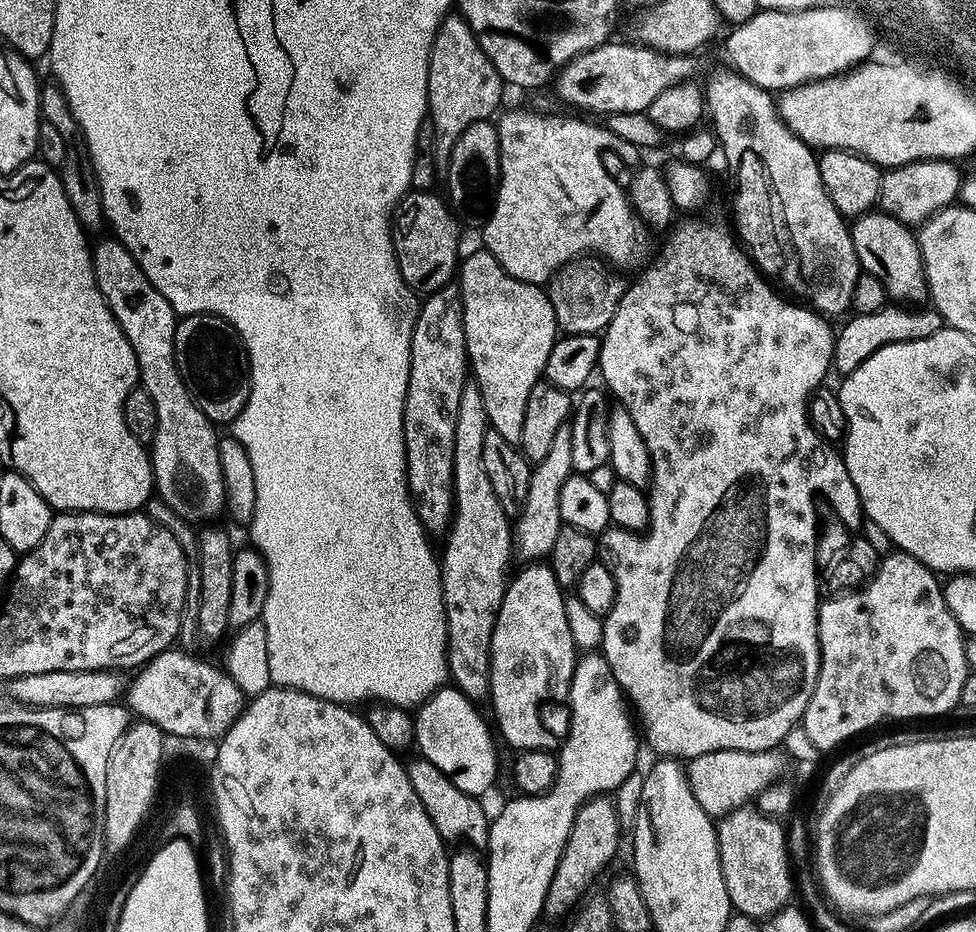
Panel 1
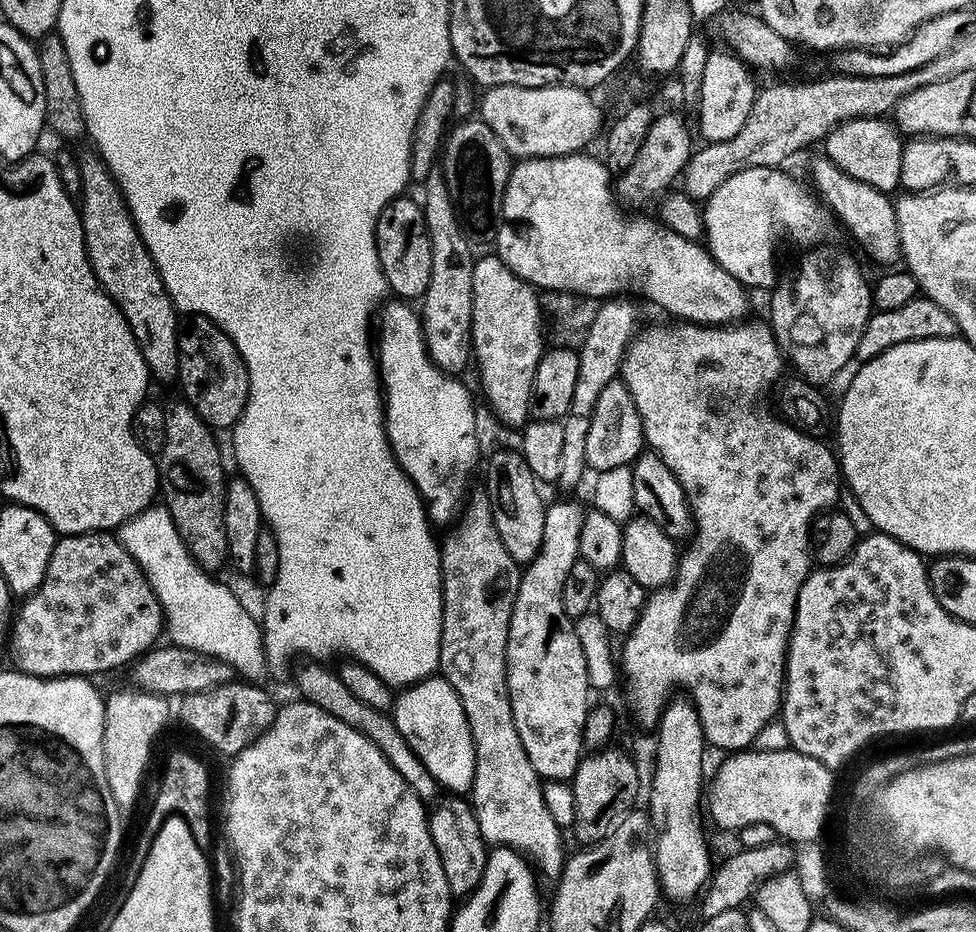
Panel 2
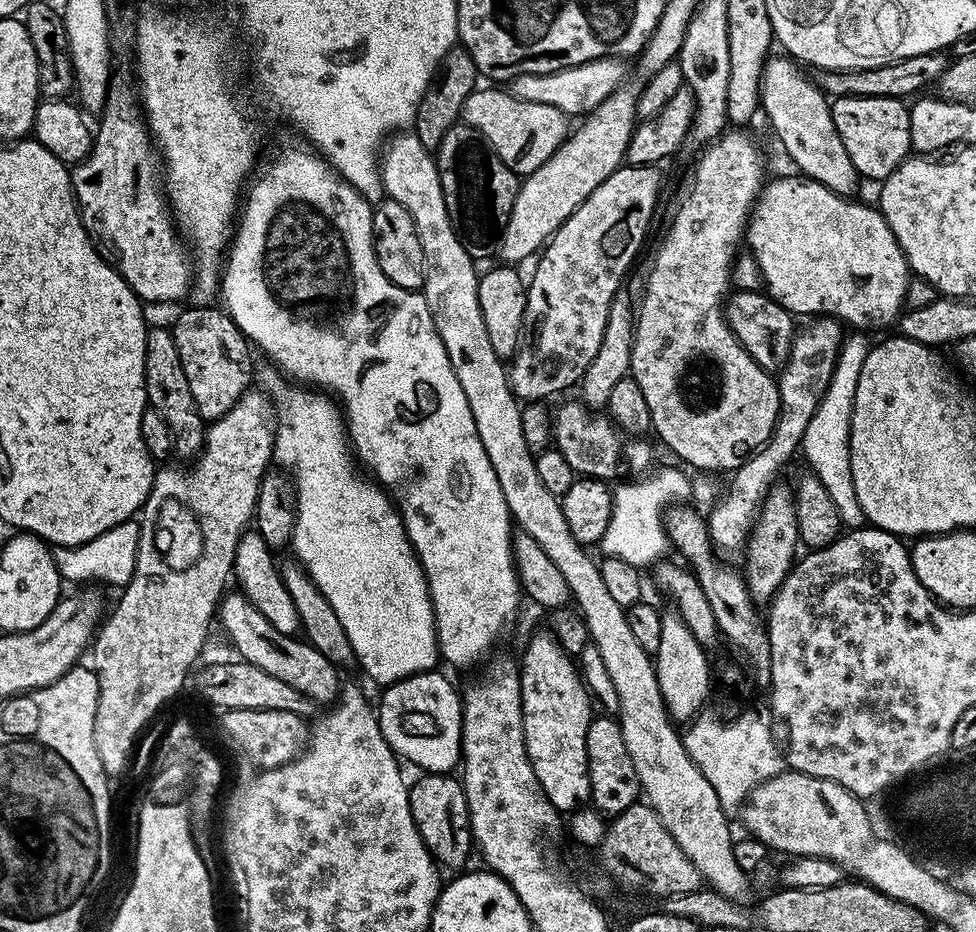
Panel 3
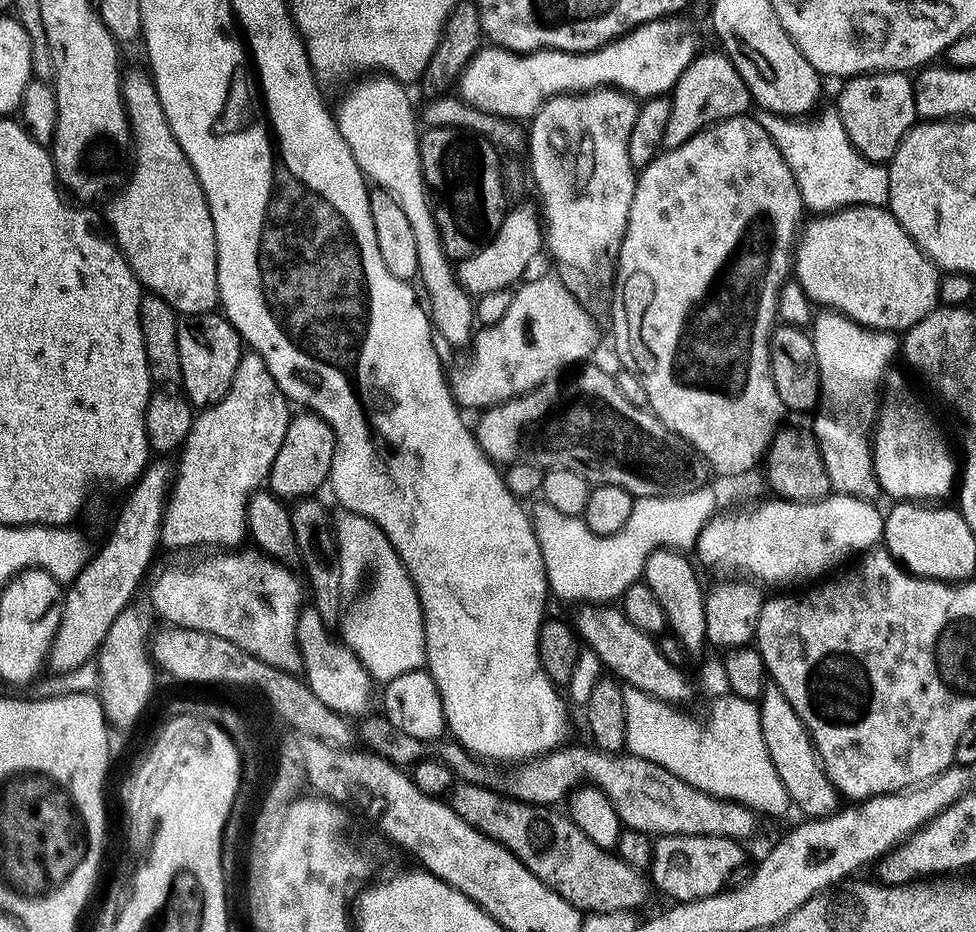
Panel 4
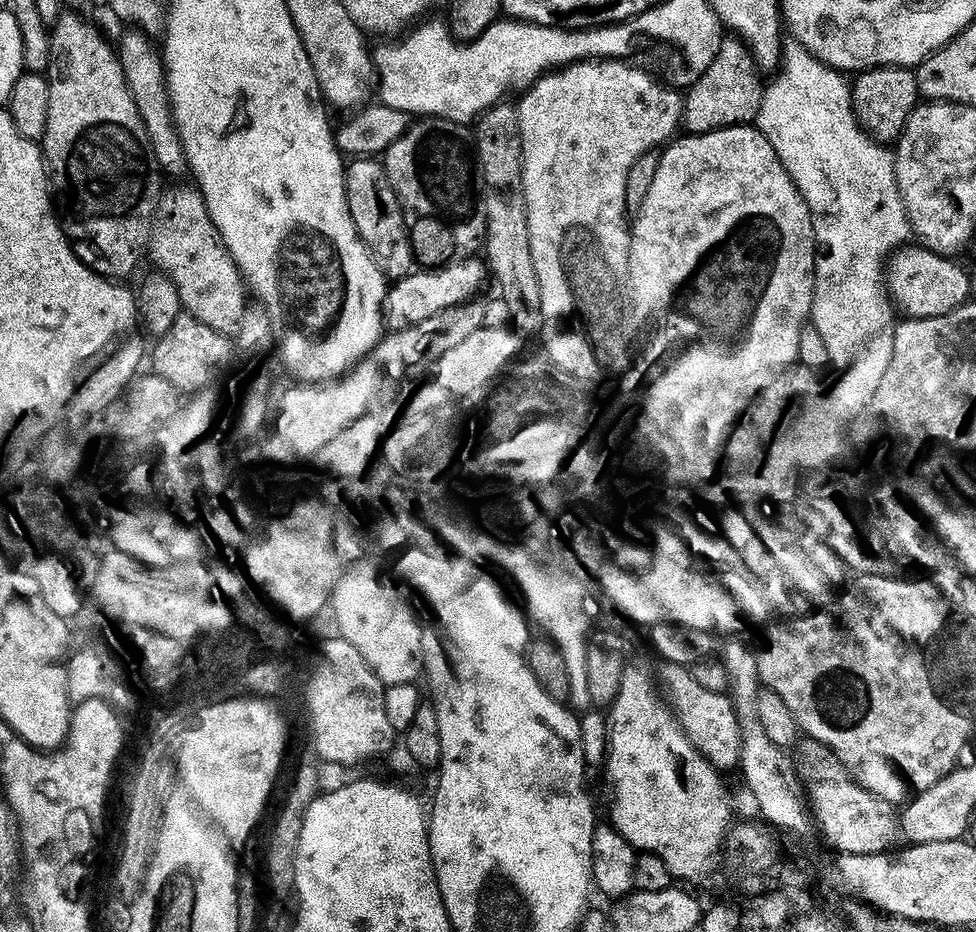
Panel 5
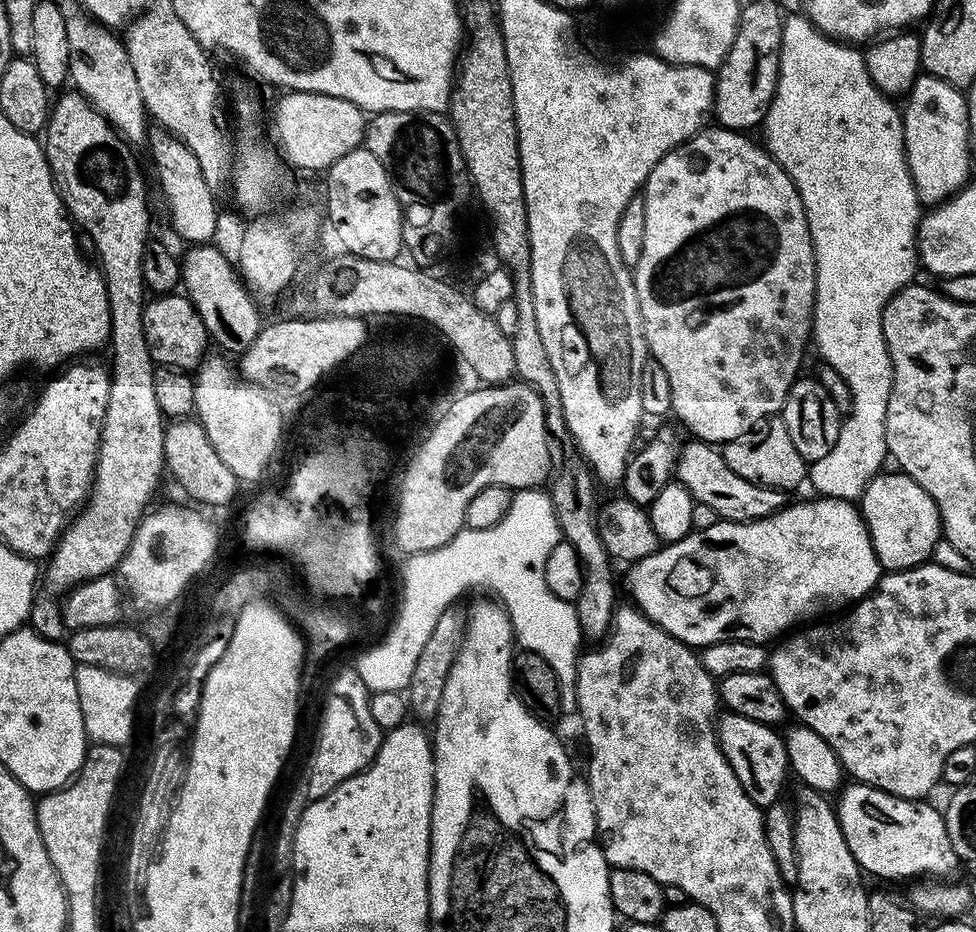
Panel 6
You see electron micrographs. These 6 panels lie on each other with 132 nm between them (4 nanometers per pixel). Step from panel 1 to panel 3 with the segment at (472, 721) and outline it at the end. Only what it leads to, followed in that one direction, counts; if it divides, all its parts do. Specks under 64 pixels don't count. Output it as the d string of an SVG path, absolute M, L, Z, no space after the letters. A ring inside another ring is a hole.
M440 670L417 672L405 680L397 680L383 689L378 704L380 733L401 761L424 768L428 774L448 774L462 760L460 735L462 734L462 696Z

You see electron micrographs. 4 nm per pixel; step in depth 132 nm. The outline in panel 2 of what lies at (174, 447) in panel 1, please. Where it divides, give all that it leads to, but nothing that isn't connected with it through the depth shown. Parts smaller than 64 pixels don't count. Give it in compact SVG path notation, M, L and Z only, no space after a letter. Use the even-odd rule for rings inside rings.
M92 150L84 157L79 157L78 167L79 191L84 192L84 197L78 200L78 211L84 231L84 248L88 252L92 272L100 287L120 307L121 314L132 327L151 379L175 381L180 374L180 345L176 324L178 309L168 297L160 272L128 213L124 196L108 167Z

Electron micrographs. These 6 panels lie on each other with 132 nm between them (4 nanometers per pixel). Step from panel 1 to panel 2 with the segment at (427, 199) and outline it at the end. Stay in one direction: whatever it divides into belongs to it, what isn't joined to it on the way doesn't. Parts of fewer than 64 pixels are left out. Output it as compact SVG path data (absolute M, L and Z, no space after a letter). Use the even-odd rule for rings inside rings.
M401 194L396 197L396 199L391 200L382 211L380 211L380 217L376 223L376 249L378 250L378 258L380 259L380 268L384 271L384 277L388 283L389 289L394 293L397 292L397 297L408 298L404 296L416 296L416 298L423 297L426 286L430 282L430 270L432 269L432 243L428 237L428 227L424 221L424 209L422 207L421 201L419 199L411 200L408 194Z

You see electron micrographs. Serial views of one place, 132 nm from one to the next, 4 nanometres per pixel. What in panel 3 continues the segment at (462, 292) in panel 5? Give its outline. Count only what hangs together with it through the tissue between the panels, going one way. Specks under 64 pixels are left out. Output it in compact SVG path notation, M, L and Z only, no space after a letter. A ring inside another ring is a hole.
M639 83L630 84L587 113L581 128L577 132L575 129L548 161L521 179L514 210L500 233L498 256L505 265L516 266L527 256L535 257L582 202L623 165L638 120L637 102L642 89Z

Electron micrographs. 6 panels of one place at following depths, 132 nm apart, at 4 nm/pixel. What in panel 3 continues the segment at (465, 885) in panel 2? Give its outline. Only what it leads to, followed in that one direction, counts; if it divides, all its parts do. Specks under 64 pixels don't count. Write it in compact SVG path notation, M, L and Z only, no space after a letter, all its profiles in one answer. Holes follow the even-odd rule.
M424 774L417 784L408 790L410 814L414 814L416 829L424 840L424 845L432 853L437 865L463 869L468 855L474 852L470 810L466 802L464 785L452 774Z

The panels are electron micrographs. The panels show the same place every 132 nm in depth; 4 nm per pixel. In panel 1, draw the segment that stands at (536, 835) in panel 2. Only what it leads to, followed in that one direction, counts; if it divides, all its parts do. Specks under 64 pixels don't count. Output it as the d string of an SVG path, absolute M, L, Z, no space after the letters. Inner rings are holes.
M466 382L462 386L462 398L458 398L458 418L454 426L454 511L443 537L444 556L439 557L439 562L448 631L448 675L455 688L473 702L488 700L490 638L510 579L508 563L514 560L510 516L494 495L494 486L490 486L482 462L482 446L489 430L482 390L478 390L474 382Z

